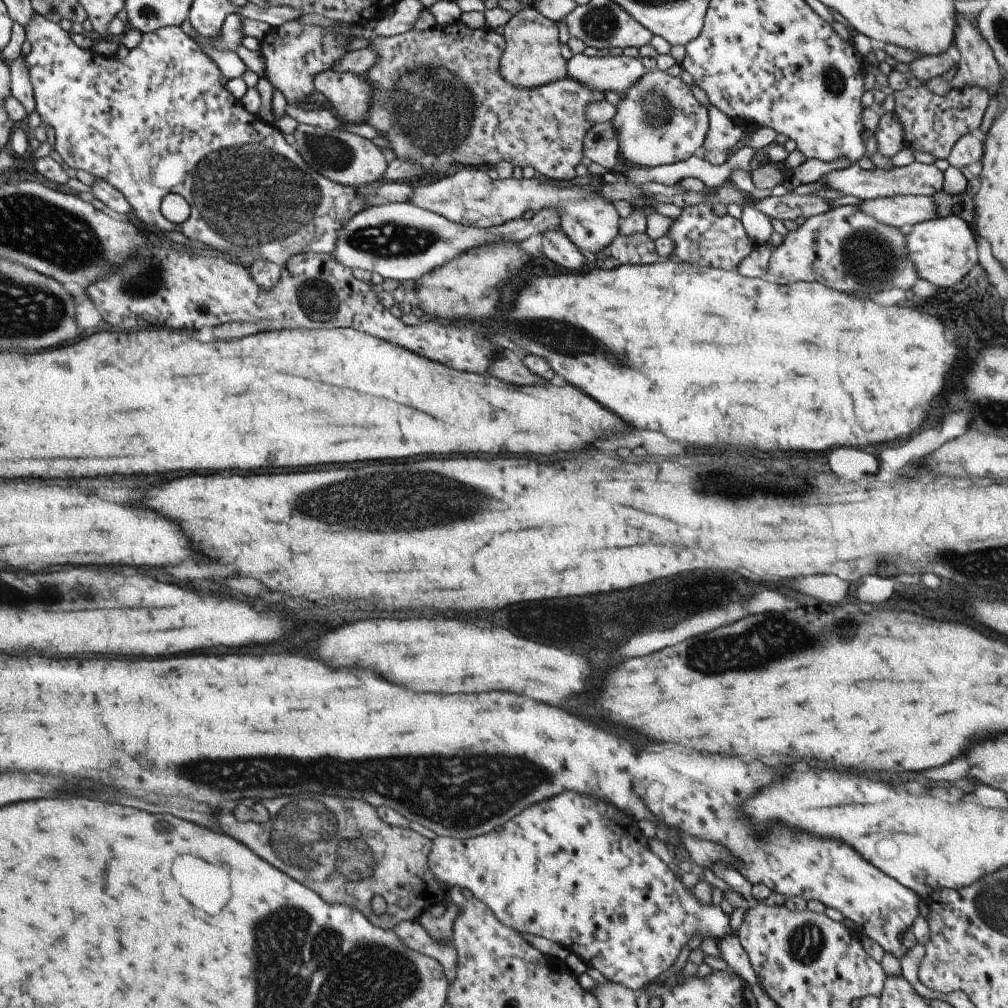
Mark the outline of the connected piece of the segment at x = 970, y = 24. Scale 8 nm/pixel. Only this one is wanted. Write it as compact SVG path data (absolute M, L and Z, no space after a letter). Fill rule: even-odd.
M957 12L955 14L955 34L953 34L953 42L951 46L959 52L959 61L957 63L957 72L951 85L953 88L963 88L963 86L975 86L985 90L988 97L996 96L1001 88L1002 74L999 65L995 62L993 52L989 48L989 44L983 40L983 36L979 34L977 26L975 26L975 18L977 14L971 14L969 18L965 18L963 14Z

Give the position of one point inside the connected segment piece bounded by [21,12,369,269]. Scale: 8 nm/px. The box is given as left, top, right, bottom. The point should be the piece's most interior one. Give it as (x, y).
(157, 121)

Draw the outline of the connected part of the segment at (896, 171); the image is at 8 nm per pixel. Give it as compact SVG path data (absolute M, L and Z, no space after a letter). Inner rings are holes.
M913 161L902 167L893 167L884 171L870 166L864 167L862 163L855 162L844 169L832 170L827 174L822 174L817 181L827 186L827 190L837 190L843 195L856 196L860 199L879 199L885 197L898 197L899 195L919 195L931 197L935 193L942 191L942 172L934 165L926 165Z

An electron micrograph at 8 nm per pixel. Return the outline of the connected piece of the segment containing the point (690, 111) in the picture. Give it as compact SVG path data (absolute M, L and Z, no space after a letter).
M646 69L623 93L625 97L615 104L615 116L609 122L617 134L617 150L624 160L638 168L654 168L699 154L708 128L707 110L678 77L658 69Z

